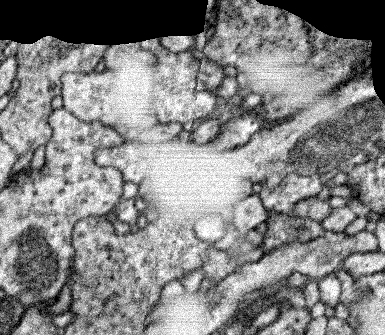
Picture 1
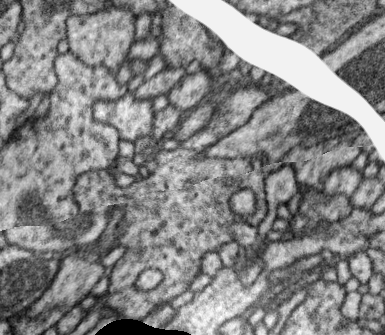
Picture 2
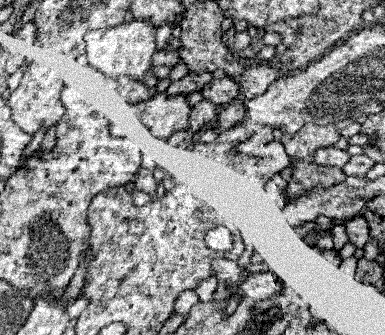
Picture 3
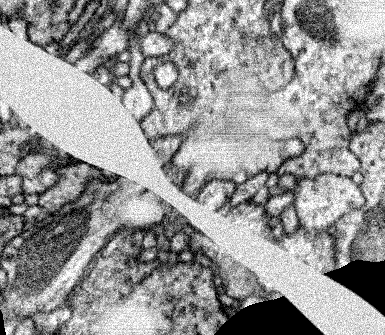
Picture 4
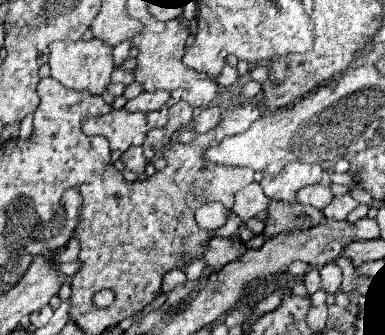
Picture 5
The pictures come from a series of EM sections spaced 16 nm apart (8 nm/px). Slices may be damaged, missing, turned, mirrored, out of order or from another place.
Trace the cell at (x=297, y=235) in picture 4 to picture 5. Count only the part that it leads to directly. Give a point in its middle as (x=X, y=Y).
(x=113, y=25)

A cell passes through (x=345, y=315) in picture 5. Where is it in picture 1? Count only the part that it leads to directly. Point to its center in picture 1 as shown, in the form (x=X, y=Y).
(x=338, y=332)

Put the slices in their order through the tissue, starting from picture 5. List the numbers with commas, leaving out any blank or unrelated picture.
5, 1, 3, 2, 4

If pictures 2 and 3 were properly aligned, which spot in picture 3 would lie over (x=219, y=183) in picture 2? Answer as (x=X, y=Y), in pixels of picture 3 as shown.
(x=196, y=218)

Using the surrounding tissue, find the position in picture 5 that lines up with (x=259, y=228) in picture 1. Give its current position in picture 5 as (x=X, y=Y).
(x=260, y=215)

